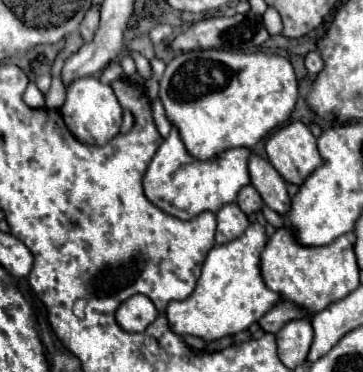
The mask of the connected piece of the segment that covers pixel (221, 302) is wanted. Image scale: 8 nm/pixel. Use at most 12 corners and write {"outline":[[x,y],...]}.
{"outline":[[266,229],[214,245],[170,329],[216,341],[280,301],[266,287]]}

